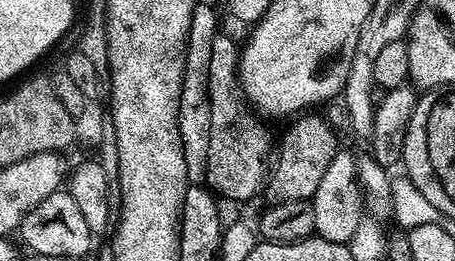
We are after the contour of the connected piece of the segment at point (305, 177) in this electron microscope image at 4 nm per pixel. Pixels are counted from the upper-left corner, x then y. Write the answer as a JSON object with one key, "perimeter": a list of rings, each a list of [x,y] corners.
{"perimeter":[[[315,113],[298,114],[290,122],[294,123],[286,129],[281,144],[278,147],[276,144],[275,158],[272,160],[264,190],[264,194],[269,195],[270,204],[286,203],[296,199],[312,200],[323,173],[339,150],[337,135],[333,132],[332,125],[323,116],[311,114]]]}

